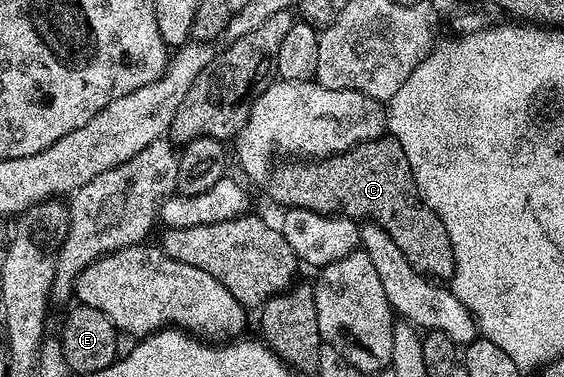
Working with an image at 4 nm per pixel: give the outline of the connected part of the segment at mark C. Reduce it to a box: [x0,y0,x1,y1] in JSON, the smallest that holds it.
[269,135,455,279]

